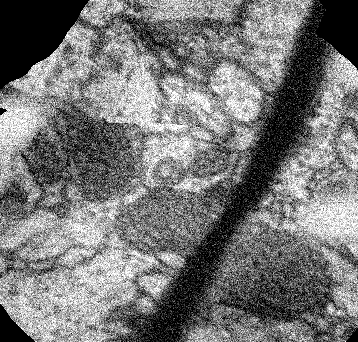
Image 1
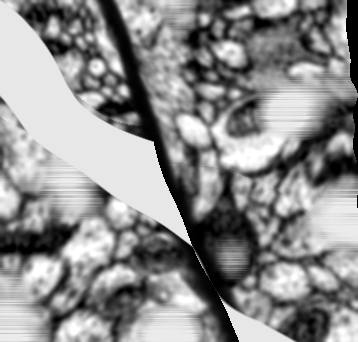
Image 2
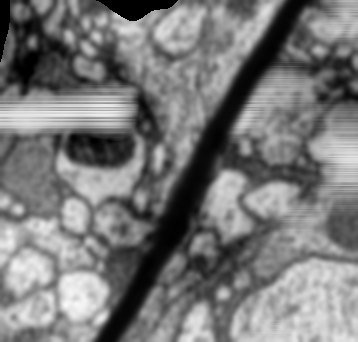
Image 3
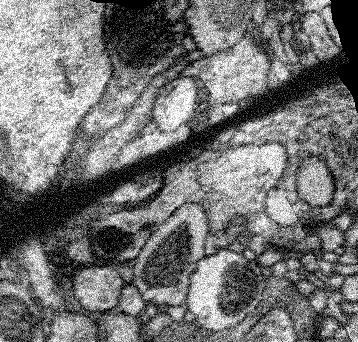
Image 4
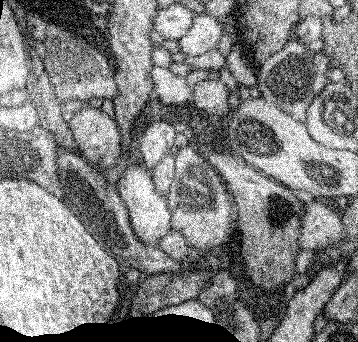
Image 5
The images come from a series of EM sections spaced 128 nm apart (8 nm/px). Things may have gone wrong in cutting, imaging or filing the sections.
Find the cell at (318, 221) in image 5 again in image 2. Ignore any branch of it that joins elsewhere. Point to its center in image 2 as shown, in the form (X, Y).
(287, 279)

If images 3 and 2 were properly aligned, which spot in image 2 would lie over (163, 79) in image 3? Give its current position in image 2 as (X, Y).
(157, 58)

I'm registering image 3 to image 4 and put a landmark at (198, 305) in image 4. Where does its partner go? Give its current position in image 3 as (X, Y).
(78, 192)

